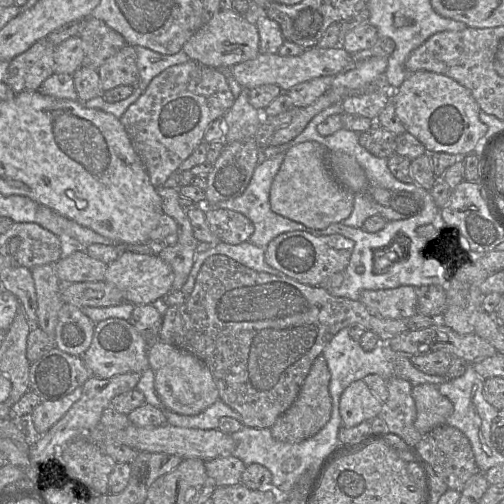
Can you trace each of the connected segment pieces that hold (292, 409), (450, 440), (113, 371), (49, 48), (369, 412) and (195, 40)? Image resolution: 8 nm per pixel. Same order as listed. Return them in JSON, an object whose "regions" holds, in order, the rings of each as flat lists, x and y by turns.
{"regions":[[[318,356,306,376,294,403,270,427,274,439,284,443,297,443,311,438,329,421,332,399,329,393,330,371,325,358]],[[447,423,422,434,416,448,426,465,446,483,448,489,461,493,468,481,479,472,470,441,459,429]],[[108,318,94,325,91,345,82,359,91,376,107,379,128,372,143,373,149,367,147,350,147,341,129,320]],[[46,38,37,41,10,61,4,82,16,94,38,90,53,74,55,48]],[[363,380,352,382,341,394,339,412,343,427,371,421,382,410,382,402]],[[221,9,184,44,182,51,191,60,207,67,233,67,260,54,259,32,255,24,250,23,234,9]]]}

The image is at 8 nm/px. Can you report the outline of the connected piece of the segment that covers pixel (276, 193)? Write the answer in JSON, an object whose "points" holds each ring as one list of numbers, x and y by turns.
{"points":[[306,141,286,151,270,189,273,212,308,228,324,229,340,223,353,210,354,193,342,186,328,167,328,151,316,141]]}

